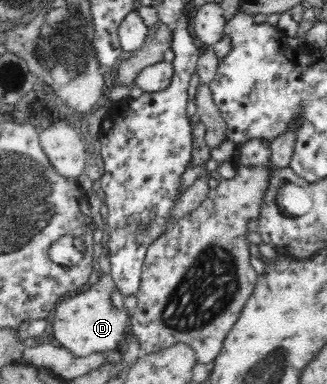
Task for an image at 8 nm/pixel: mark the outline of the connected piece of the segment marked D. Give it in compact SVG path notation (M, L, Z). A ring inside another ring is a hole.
M103 274L86 293L58 302L51 323L55 342L71 351L75 357L85 357L95 352L116 352L127 331L127 315L121 315L121 311L111 305L111 292L115 287L112 276Z

